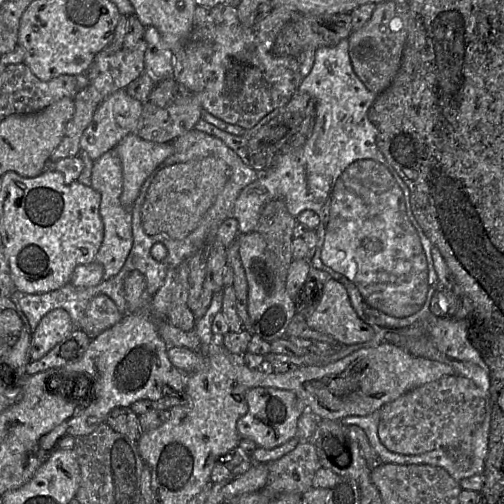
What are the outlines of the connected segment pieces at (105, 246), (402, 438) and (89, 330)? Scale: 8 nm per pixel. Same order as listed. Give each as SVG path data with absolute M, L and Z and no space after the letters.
M115 149L104 153L93 161L91 187L100 194L100 216L104 225L104 236L94 261L103 266L103 279L118 274L124 265L133 244L131 211L126 209L120 201L123 187L123 172L121 161Z
M454 375L413 389L380 411L379 437L390 451L420 455L444 448L458 467L468 469L473 460L473 435L486 416L487 400L474 381Z
M104 294L94 296L80 318L79 328L92 340L117 324L123 317L114 301Z

